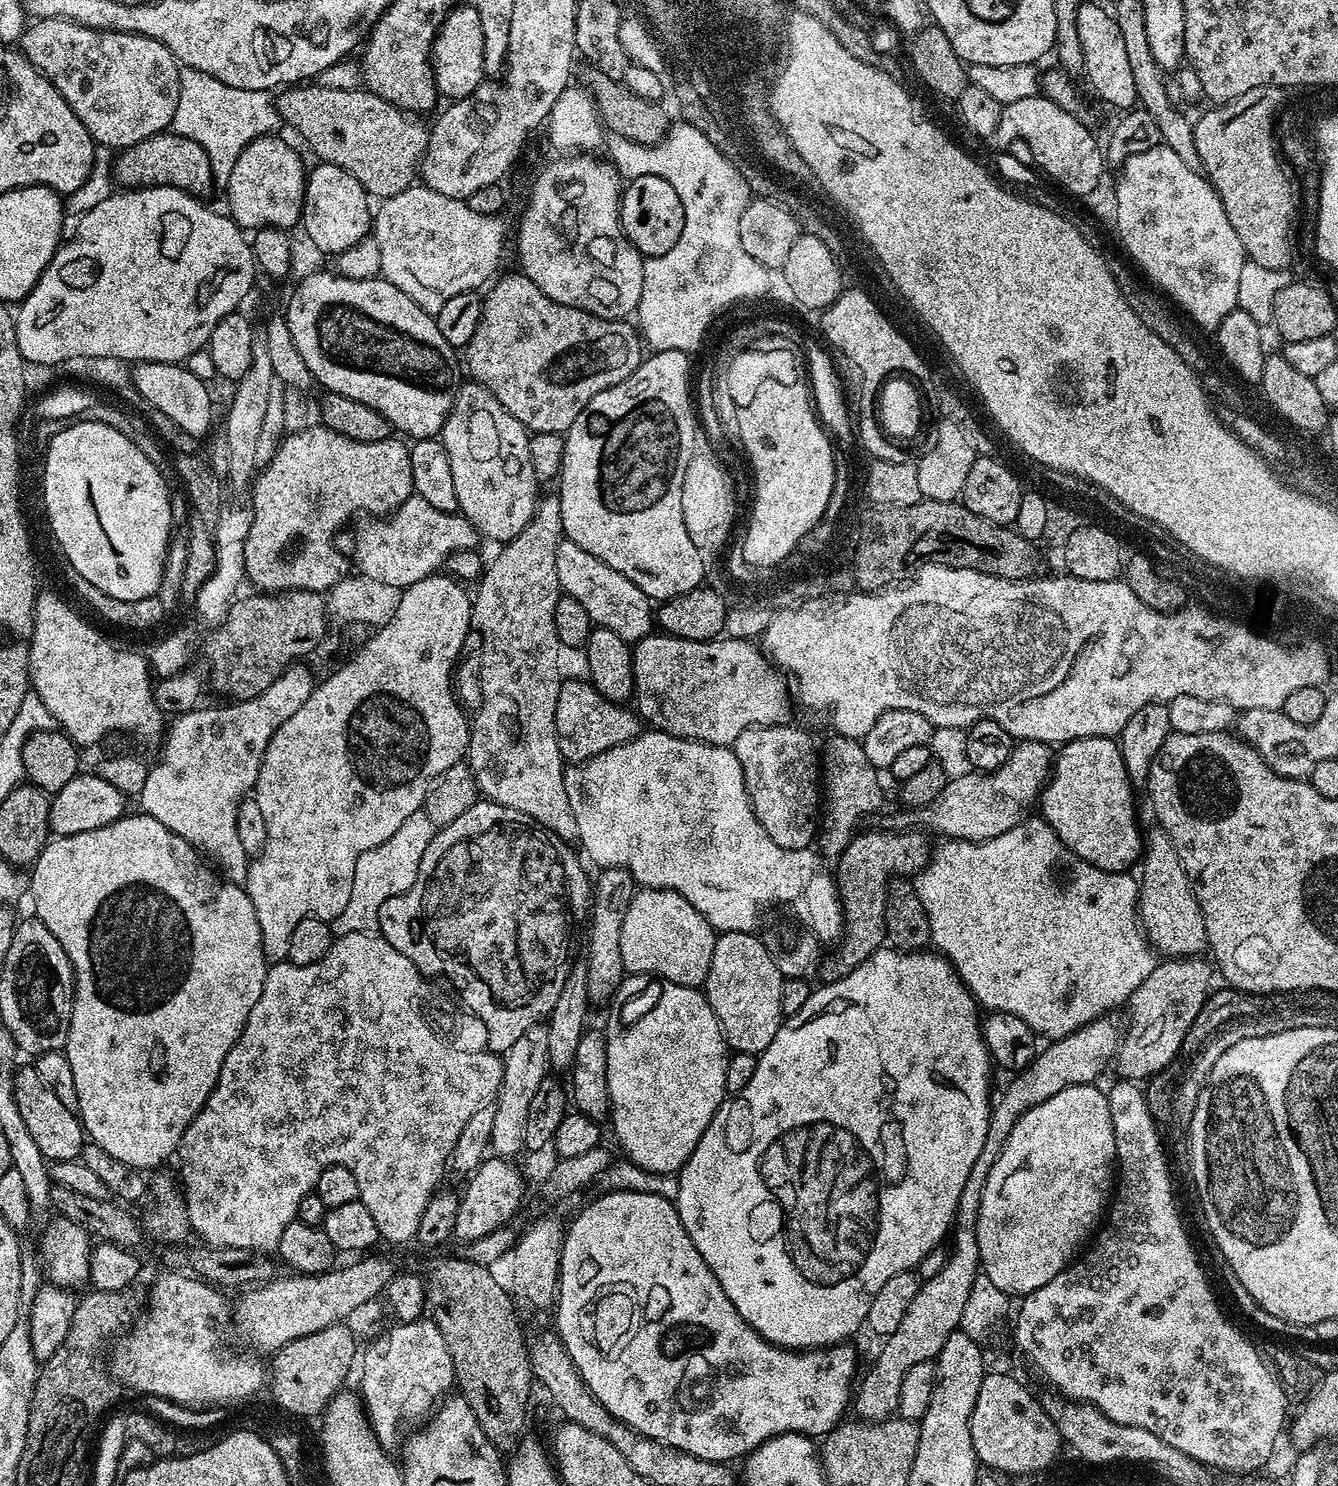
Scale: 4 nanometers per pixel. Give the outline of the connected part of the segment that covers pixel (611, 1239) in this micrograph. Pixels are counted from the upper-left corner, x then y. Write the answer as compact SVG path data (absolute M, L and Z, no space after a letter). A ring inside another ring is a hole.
M605 1191L605 1196L597 1198L593 1204L588 1204L576 1217L572 1220L572 1225L567 1225L564 1233L564 1248L560 1252L560 1282L558 1285L558 1295L554 1301L554 1313L556 1312L555 1331L560 1337L560 1341L566 1346L566 1350L570 1354L570 1358L574 1362L574 1366L578 1366L578 1374L582 1374L584 1385L590 1390L590 1394L594 1394L594 1398L598 1398L598 1402L602 1402L602 1406L606 1406L606 1410L610 1410L610 1414L614 1418L618 1418L626 1426L630 1426L634 1430L638 1430L642 1434L646 1434L650 1438L660 1440L664 1444L674 1446L678 1450L686 1450L690 1454L694 1454L698 1458L706 1458L717 1462L733 1462L739 1461L748 1455L749 1452L755 1451L760 1444L765 1443L768 1439L775 1436L786 1434L787 1432L796 1432L798 1435L804 1435L811 1438L823 1438L845 1419L844 1411L850 1408L850 1393L854 1388L856 1376L856 1352L851 1347L851 1343L829 1344L826 1348L809 1348L807 1350L793 1350L790 1348L780 1348L776 1344L771 1344L768 1340L760 1337L756 1331L751 1328L742 1318L742 1314L738 1314L738 1310L734 1310L734 1302L730 1302L730 1298L726 1298L726 1290L722 1290L722 1286L718 1282L718 1278L714 1278L714 1274L710 1270L710 1266L706 1266L706 1262L702 1258L702 1254L698 1254L698 1250L694 1246L694 1242L690 1242L690 1238L686 1234L686 1226L682 1226L680 1215L676 1209L675 1203L666 1198L659 1197L657 1194L634 1193L622 1191Z

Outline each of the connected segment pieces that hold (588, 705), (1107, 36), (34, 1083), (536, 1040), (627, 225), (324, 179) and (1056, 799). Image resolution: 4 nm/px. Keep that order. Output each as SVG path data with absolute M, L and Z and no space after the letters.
M563 687L556 703L555 714L556 735L561 740L560 753L569 763L581 764L599 753L604 753L608 748L625 744L633 736L640 735L642 724L637 713L632 710L627 712L626 708L619 703L612 703L594 687Z
M1081 3L1078 10L1078 39L1082 41L1082 54L1084 55L1084 76L1088 84L1109 104L1119 110L1135 109L1138 104L1136 87L1134 86L1134 73L1130 70L1130 61L1126 55L1126 41L1122 39L1122 30L1118 30L1118 22L1111 11L1108 12L1100 4Z
M35 1067L22 1068L15 1073L12 1090L18 1102L18 1112L26 1121L26 1126L30 1129L38 1150L42 1150L45 1161L48 1162L77 1159L83 1153L86 1143L86 1133L84 1125L80 1123L79 1115L73 1109L62 1106L62 1102L58 1102L54 1090L50 1090L50 1086L42 1082Z
M537 1026L526 1030L510 1050L503 1053L504 1073L500 1090L496 1093L494 1101L494 1130L492 1131L491 1151L501 1158L516 1158L519 1152L525 1151L524 1146L524 1124L529 1115L530 1102L533 1101L534 1094L542 1085L542 1080L550 1074L548 1063L548 1047L546 1038L548 1037L547 1027Z
M639 176L627 181L620 198L620 221L624 233L640 252L647 258L661 256L678 242L678 234L682 234L684 211L682 198L678 198L678 190L666 178L661 176Z
M320 162L317 165L306 176L302 229L318 251L329 254L345 252L359 240L365 239L373 227L374 212L371 207L368 209L370 197L354 174L333 164Z
M1087 736L1069 740L1055 753L1054 767L1042 793L1042 816L1075 859L1082 860L1085 864L1093 864L1104 872L1127 872L1133 867L1131 864L1135 860L1137 863L1142 856L1142 832L1140 836L1132 792L1134 785L1128 778L1120 745L1115 739L1107 736Z

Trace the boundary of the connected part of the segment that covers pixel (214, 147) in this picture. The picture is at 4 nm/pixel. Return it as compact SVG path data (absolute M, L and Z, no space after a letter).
M181 67L178 106L170 128L179 136L198 142L198 146L206 150L206 158L210 158L212 174L217 181L227 181L230 170L234 170L234 162L238 162L238 156L250 142L275 133L281 124L276 101L268 92L238 90L238 86L226 86L226 82L218 82L218 78L210 74Z

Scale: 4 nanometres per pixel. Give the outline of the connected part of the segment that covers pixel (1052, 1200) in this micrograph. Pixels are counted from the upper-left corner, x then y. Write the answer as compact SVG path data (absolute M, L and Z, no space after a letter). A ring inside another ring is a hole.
M1075 1084L1050 1098L1046 1098L1046 1102L1026 1110L1026 1114L1022 1114L1022 1118L1018 1118L1006 1146L1002 1146L1002 1154L998 1154L998 1162L994 1162L994 1170L990 1170L990 1178L986 1178L986 1190L982 1190L980 1214L976 1223L980 1266L982 1272L988 1275L995 1286L998 1286L999 1290L1002 1290L1009 1298L1029 1296L1031 1292L1038 1290L1038 1286L1046 1286L1046 1282L1050 1282L1050 1278L1054 1278L1059 1272L1069 1267L1077 1253L1085 1247L1084 1239L1088 1235L1090 1235L1089 1237L1093 1235L1092 1224L1097 1223L1096 1225L1099 1225L1109 1207L1110 1197L1114 1192L1116 1143L1114 1142L1114 1126L1110 1122L1108 1097L1103 1091L1099 1092L1098 1089L1096 1084Z

